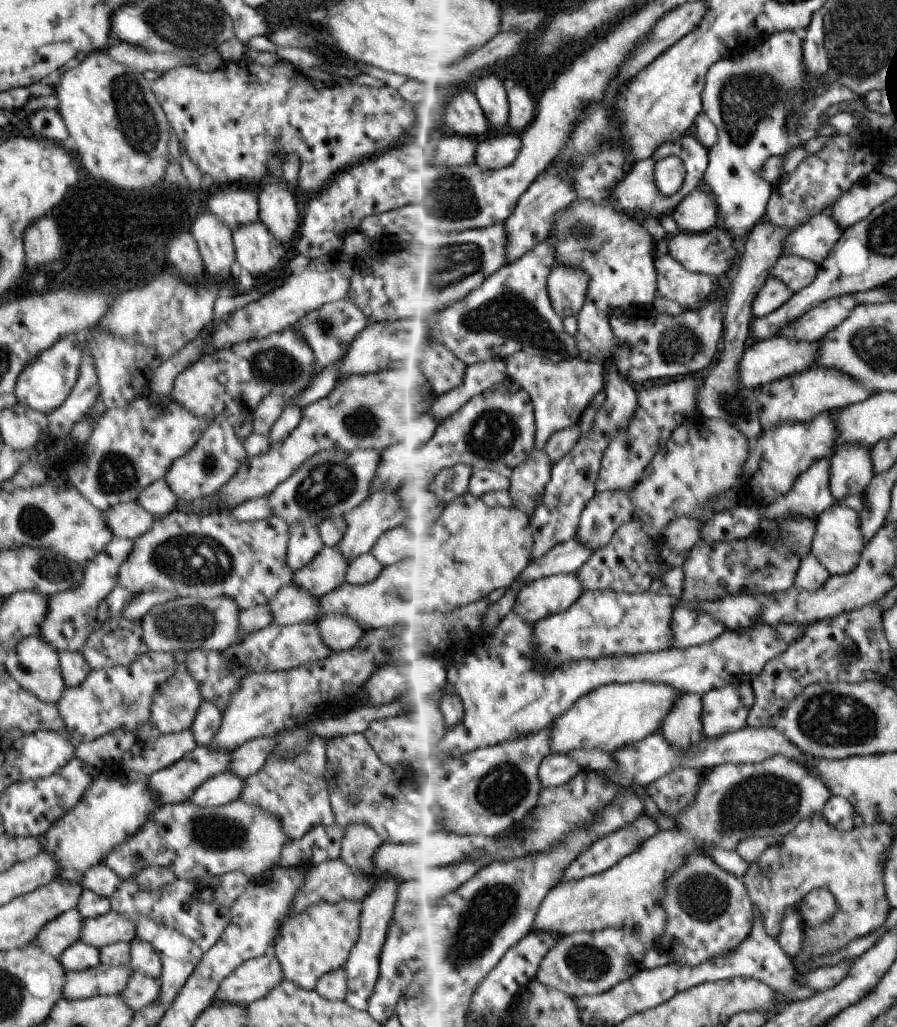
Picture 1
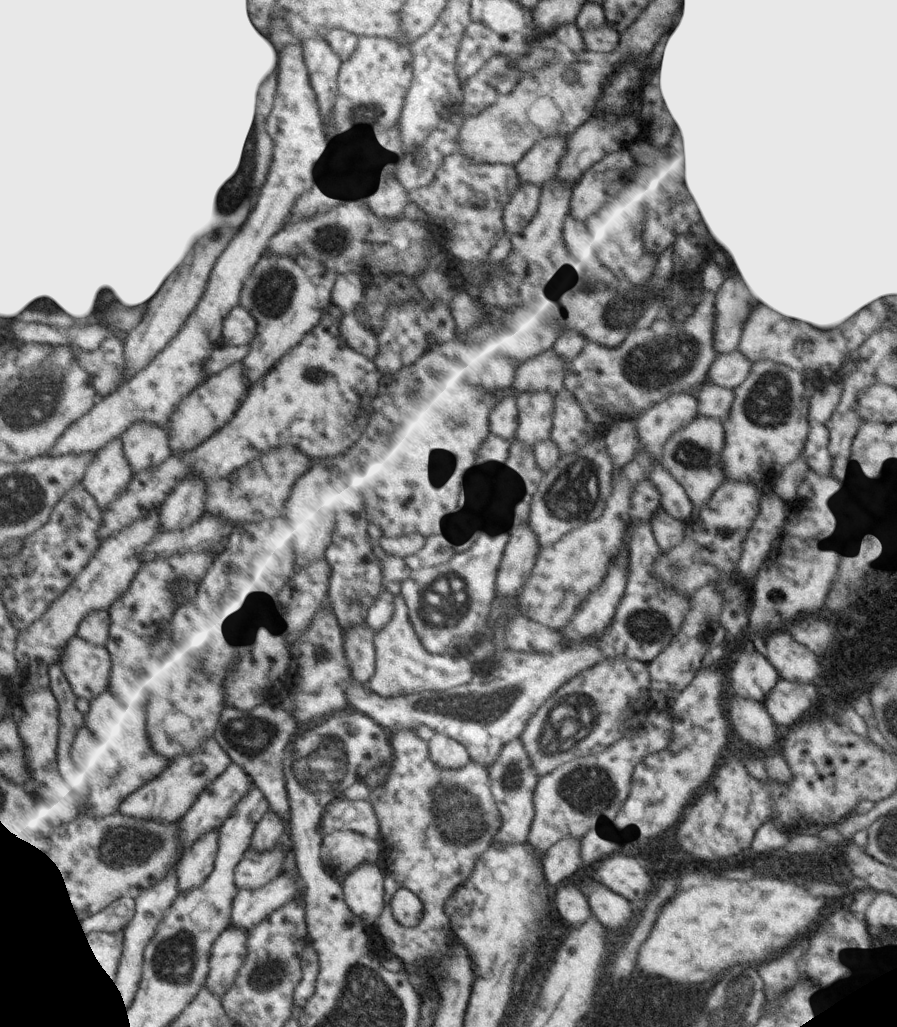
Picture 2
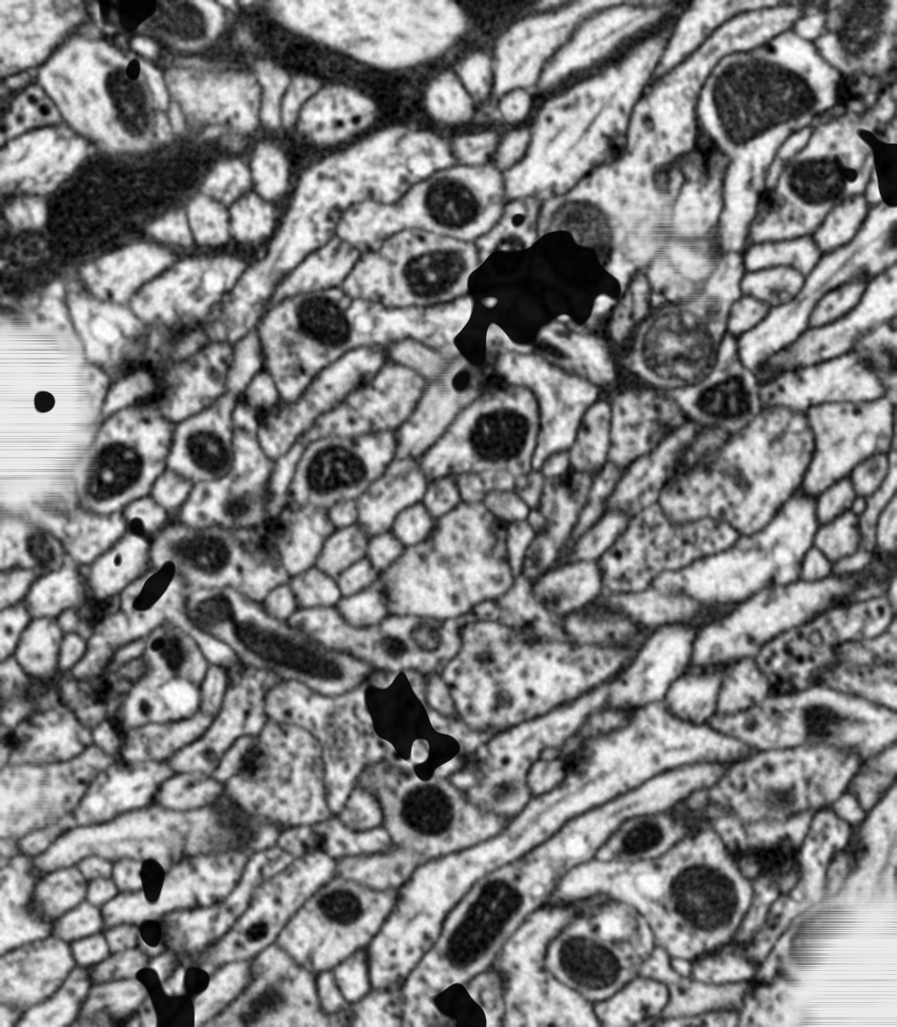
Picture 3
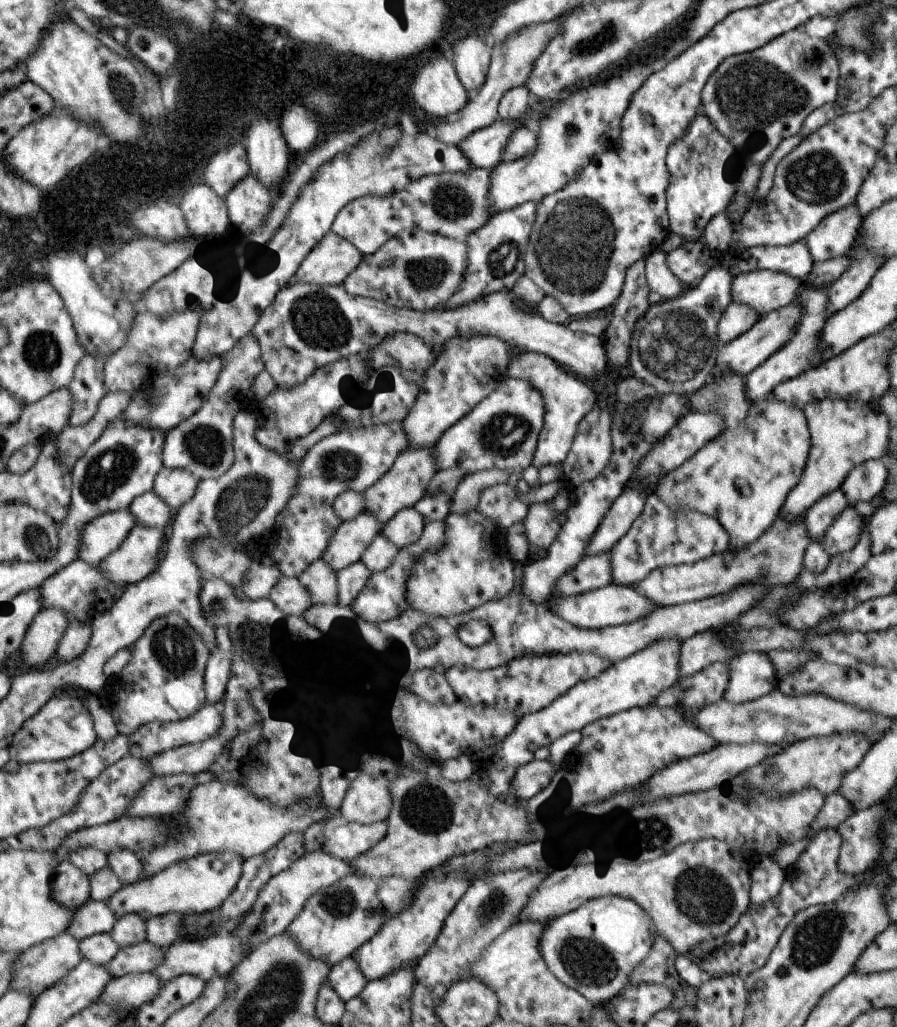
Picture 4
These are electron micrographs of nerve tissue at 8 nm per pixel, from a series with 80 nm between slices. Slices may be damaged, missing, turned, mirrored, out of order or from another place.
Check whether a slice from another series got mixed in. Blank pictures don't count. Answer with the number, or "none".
none

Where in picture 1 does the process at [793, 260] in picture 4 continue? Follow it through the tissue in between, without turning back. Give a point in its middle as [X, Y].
[814, 240]

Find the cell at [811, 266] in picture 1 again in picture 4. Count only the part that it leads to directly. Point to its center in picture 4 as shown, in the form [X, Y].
[764, 291]

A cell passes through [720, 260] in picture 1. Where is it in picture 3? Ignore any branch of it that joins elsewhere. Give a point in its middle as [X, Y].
[695, 260]

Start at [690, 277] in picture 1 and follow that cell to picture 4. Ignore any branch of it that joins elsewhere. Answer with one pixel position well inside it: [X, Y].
[661, 281]

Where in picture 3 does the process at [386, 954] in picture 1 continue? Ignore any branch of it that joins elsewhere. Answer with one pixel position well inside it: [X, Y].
[654, 742]

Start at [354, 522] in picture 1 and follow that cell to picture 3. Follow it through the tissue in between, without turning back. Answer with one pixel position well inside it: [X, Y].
[402, 485]

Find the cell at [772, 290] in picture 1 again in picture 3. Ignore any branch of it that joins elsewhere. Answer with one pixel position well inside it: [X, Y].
[746, 313]

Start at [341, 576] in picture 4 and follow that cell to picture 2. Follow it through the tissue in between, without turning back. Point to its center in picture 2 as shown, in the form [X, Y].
[503, 419]

